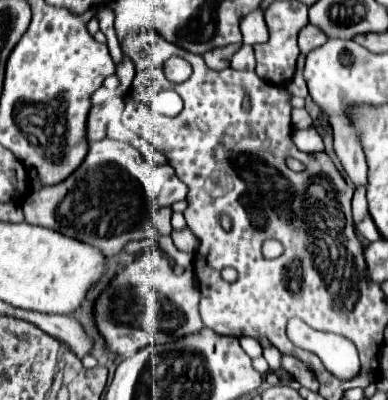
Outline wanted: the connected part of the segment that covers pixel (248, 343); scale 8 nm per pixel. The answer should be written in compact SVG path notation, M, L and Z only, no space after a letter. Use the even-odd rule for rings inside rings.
M240 337L240 345L242 345L242 349L244 349L252 359L262 355L262 345L260 345L254 337Z

